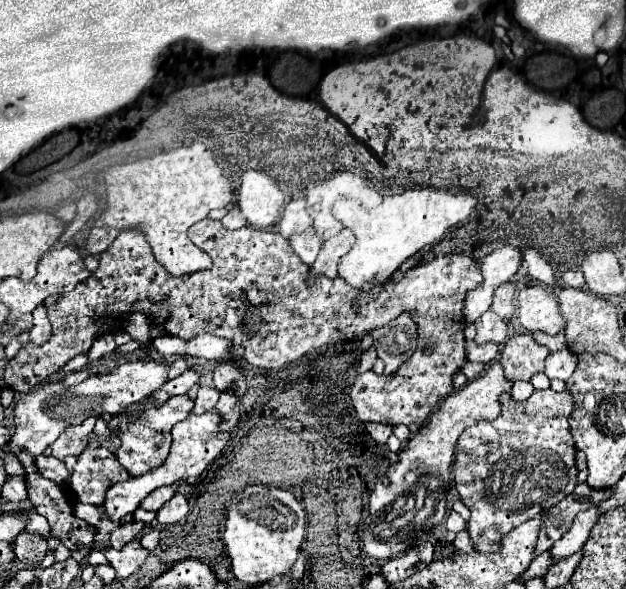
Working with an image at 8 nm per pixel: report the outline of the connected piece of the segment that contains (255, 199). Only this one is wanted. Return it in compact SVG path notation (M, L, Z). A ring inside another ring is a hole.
M248 170L240 178L238 208L248 220L248 226L266 228L276 222L284 204L282 190L262 172Z

